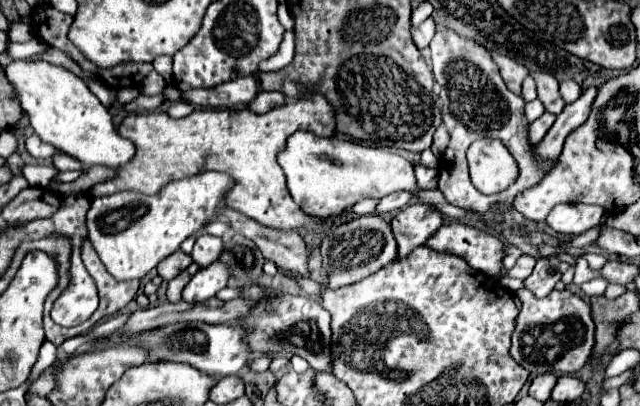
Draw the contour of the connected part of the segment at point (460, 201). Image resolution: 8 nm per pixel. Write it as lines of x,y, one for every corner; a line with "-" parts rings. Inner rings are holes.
437,23
435,27
437,27
437,33
431,41
433,75
435,75
435,81
441,83
439,97
443,101
443,107
441,107
443,123
451,135
449,147
443,153
443,163
447,169
445,169
445,175
439,175
439,191
443,191
443,195
447,197
451,205
471,209
481,215
491,211
491,207
495,205
513,209
515,197
521,191
539,185
539,179
543,179
543,175
547,175
547,171
555,167
557,159
535,159
535,153
531,151
531,143
527,139
529,121
525,119
525,109
523,109
525,101
523,97
517,97
505,87
499,75
499,67
495,67
495,61
491,59
491,53
477,41
461,37
453,29
447,29
443,23
-
481,137
499,137
507,145
507,149
511,149
511,155
515,157
519,165
519,179
517,183
513,183
511,191
483,195
473,187
469,179
469,171
467,171
465,151
475,139
481,139

